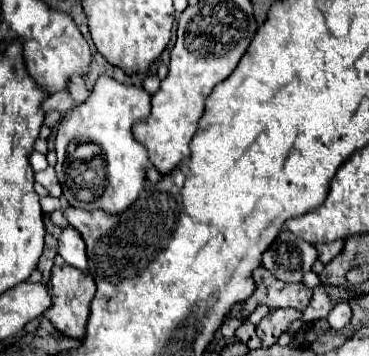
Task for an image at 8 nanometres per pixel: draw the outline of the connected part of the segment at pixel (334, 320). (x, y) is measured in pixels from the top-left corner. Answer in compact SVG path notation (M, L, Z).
M336 302L334 310L328 314L326 320L332 330L340 330L350 322L350 318L352 318L352 310L350 310L348 302Z

